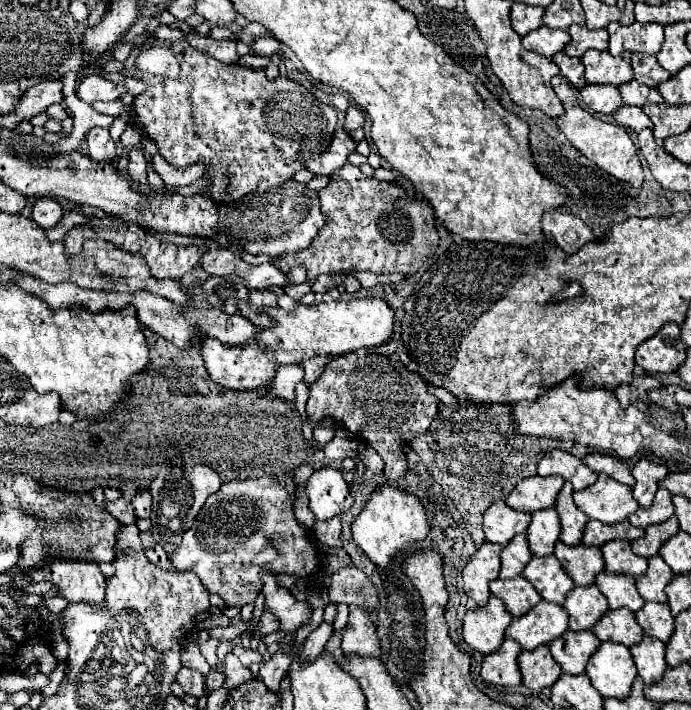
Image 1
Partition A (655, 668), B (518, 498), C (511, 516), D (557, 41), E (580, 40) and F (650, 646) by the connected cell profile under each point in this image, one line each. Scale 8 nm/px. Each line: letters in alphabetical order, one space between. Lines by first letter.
A F
B
C
D
E

